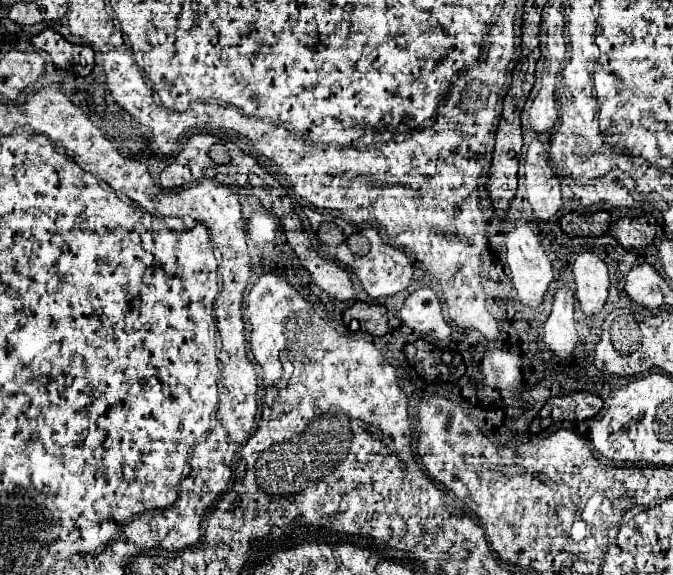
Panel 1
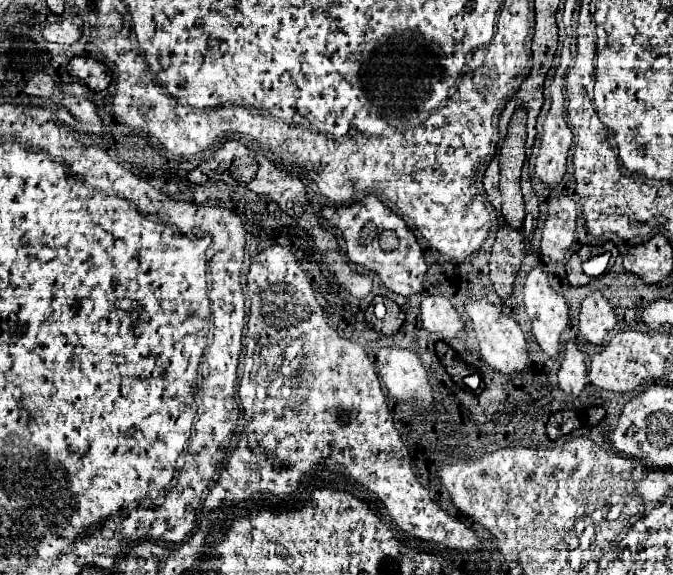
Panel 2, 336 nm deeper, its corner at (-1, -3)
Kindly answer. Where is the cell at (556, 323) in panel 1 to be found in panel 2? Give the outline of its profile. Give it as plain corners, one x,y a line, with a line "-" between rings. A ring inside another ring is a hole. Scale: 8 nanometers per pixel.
567,343
563,363
559,369
559,387
567,395
577,397
585,385
587,385
587,369
585,369
583,353
575,343

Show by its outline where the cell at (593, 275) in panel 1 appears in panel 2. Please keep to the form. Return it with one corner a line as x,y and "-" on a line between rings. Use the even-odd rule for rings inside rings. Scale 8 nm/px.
595,291
589,297
585,297
579,313
579,331
589,343
603,345
607,333
615,325
617,325
617,317
613,313
613,307
609,305
609,301
601,291

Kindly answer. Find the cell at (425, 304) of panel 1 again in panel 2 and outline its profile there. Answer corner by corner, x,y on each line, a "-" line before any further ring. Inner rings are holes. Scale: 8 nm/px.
431,295
431,297
423,299
421,321
429,333
437,333
445,339
457,337
465,327
463,319
459,317
459,313
451,305
451,301
443,295

